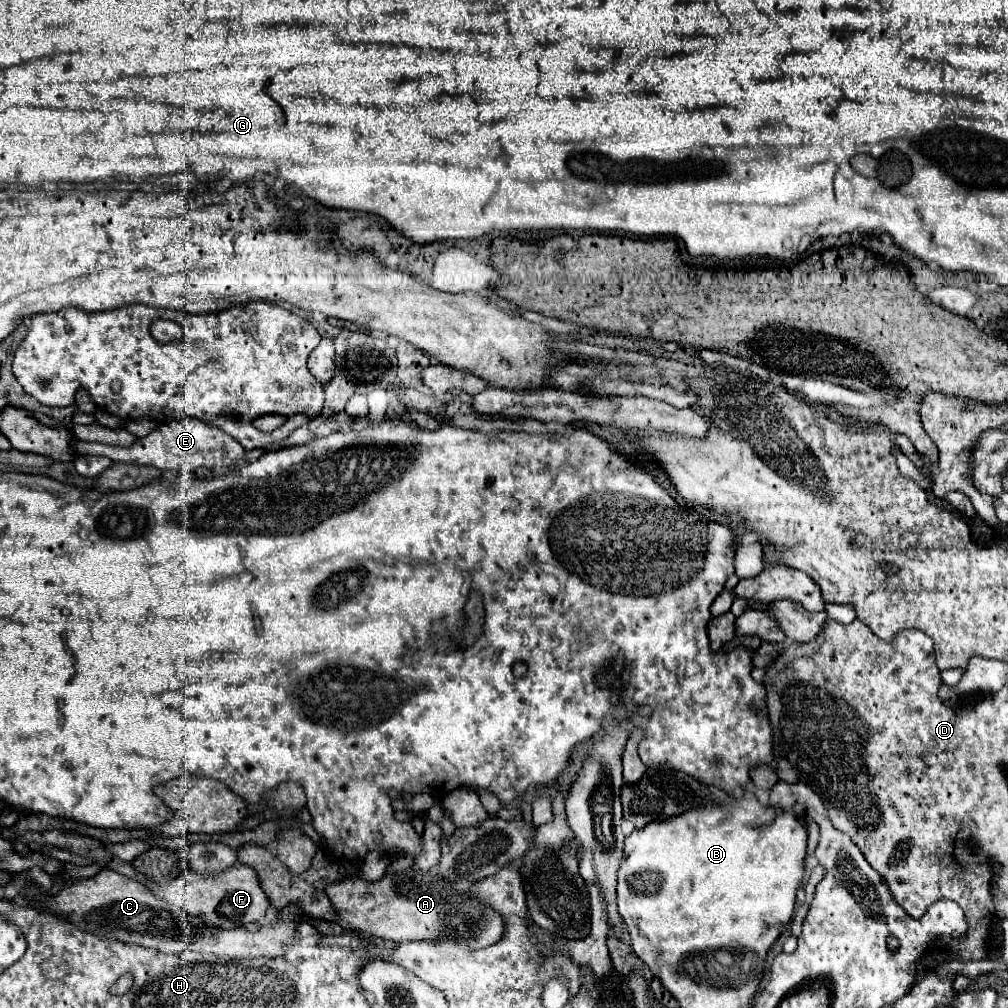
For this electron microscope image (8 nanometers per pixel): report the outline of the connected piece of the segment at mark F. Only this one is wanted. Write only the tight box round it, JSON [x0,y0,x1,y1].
[163,865,269,929]

